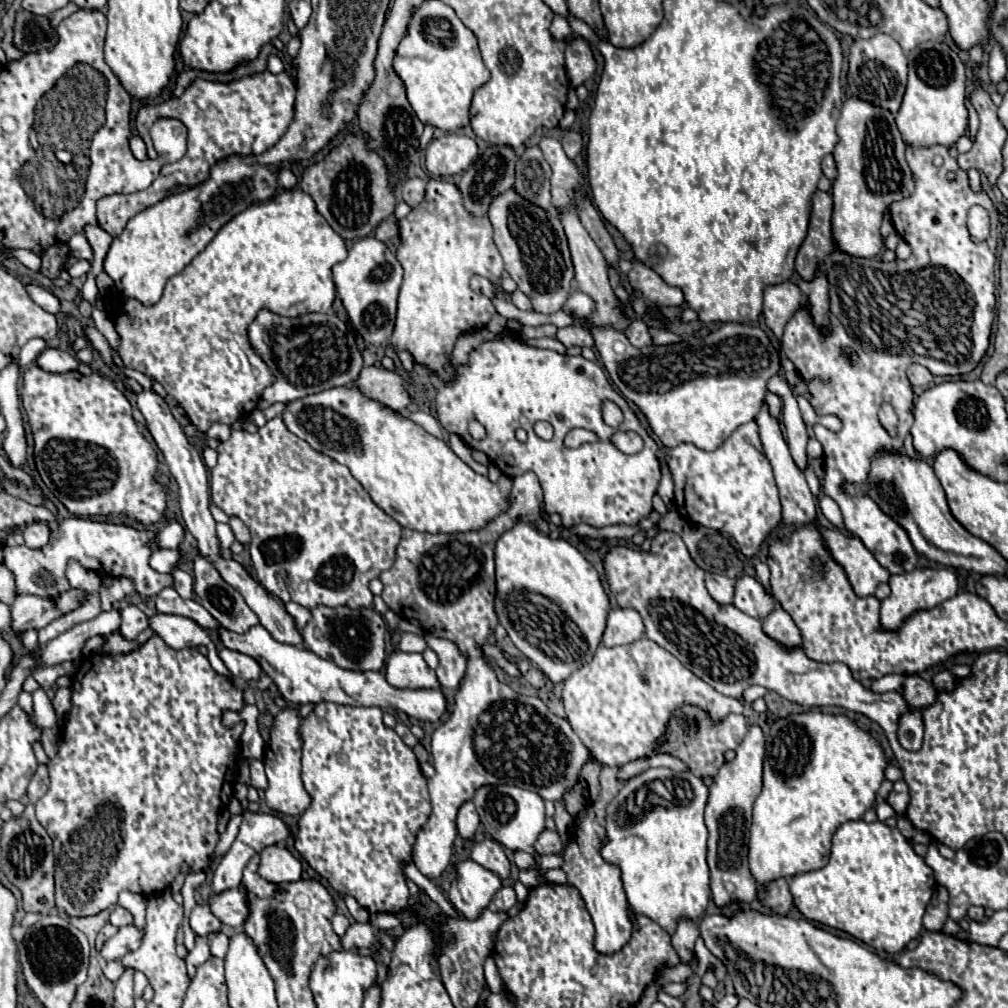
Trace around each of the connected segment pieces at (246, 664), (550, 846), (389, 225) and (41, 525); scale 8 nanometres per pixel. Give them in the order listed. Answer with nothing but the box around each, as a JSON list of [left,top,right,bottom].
[[218,648,262,682],[534,830,562,854],[376,218,398,242],[24,522,50,548]]

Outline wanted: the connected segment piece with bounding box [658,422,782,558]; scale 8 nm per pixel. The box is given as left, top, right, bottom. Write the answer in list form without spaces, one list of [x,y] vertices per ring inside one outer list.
[[[746,422],[738,430],[732,432],[732,436],[714,452],[706,452],[696,448],[694,444],[680,444],[674,448],[660,448],[658,460],[670,470],[672,480],[674,480],[674,498],[676,498],[676,508],[678,512],[700,526],[714,528],[720,532],[730,534],[744,556],[754,556],[764,542],[764,538],[780,524],[782,520],[782,506],[780,506],[780,496],[778,496],[778,486],[774,484],[774,474],[772,466],[766,460],[762,452],[762,444],[758,438],[758,426],[756,422]]]

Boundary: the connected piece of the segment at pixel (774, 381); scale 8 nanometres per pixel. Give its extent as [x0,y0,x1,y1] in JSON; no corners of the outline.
[766,376,792,400]

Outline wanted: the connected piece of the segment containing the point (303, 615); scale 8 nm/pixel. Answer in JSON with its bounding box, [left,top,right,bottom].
[284,602,310,628]

